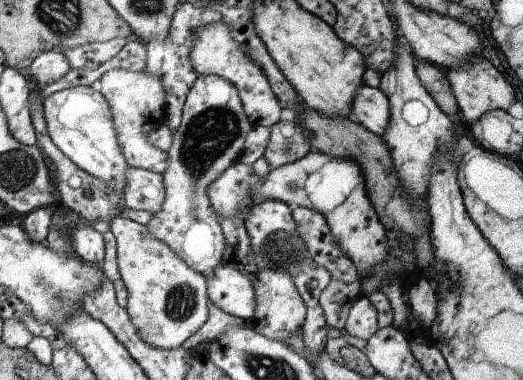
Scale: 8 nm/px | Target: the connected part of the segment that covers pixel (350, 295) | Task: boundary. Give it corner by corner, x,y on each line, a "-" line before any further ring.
331,279
330,284
319,296
319,303
324,311
326,322
333,328
345,328
350,309
361,297
359,280
348,284

